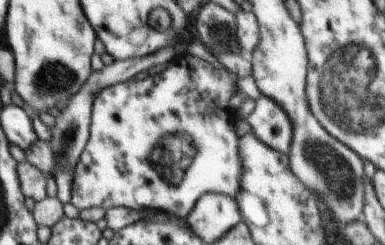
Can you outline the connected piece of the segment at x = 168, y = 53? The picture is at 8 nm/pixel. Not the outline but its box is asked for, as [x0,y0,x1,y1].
[49,38,225,171]

